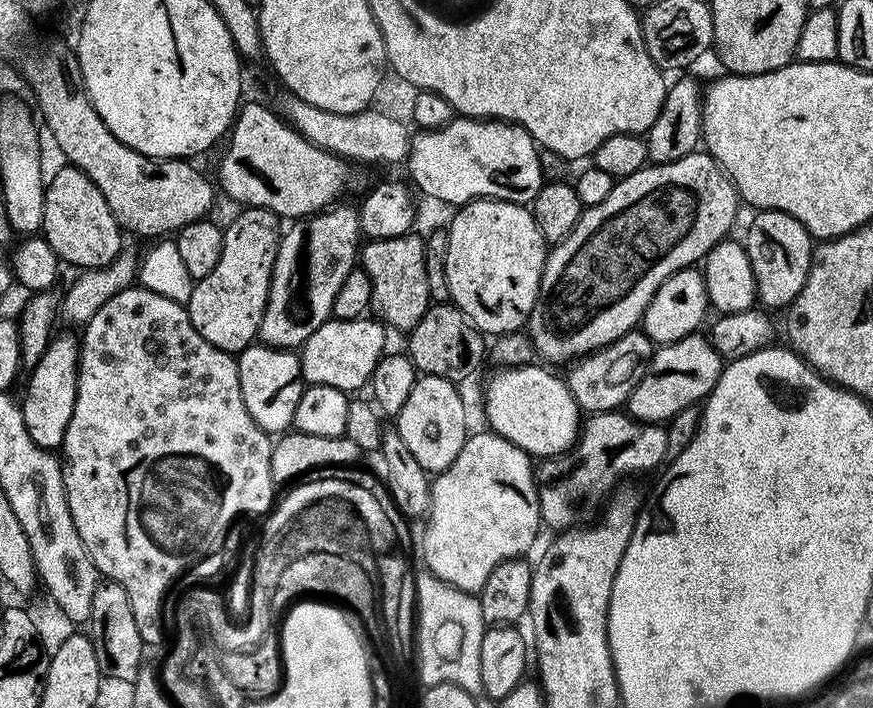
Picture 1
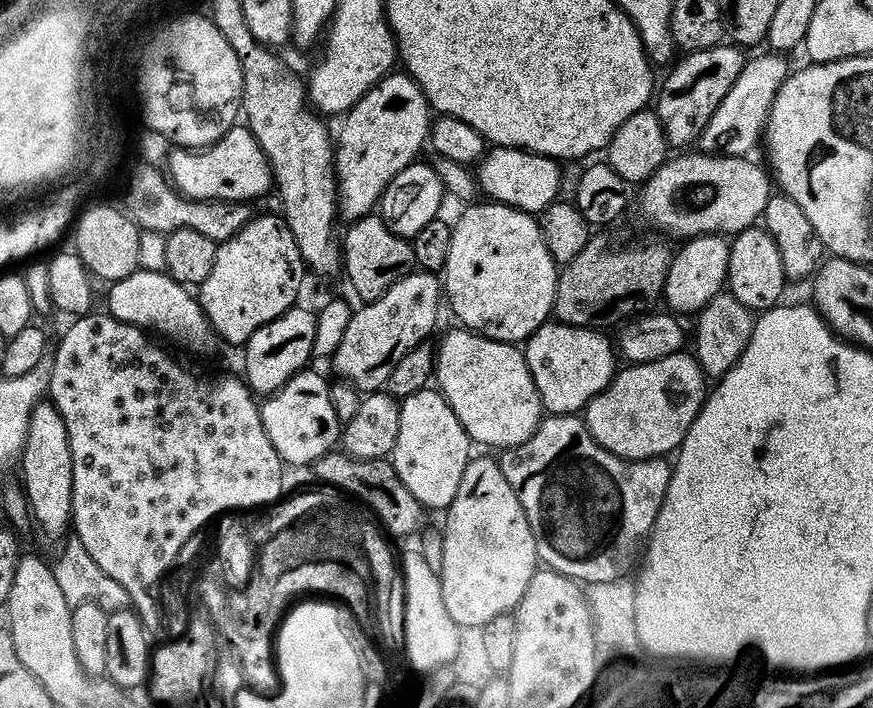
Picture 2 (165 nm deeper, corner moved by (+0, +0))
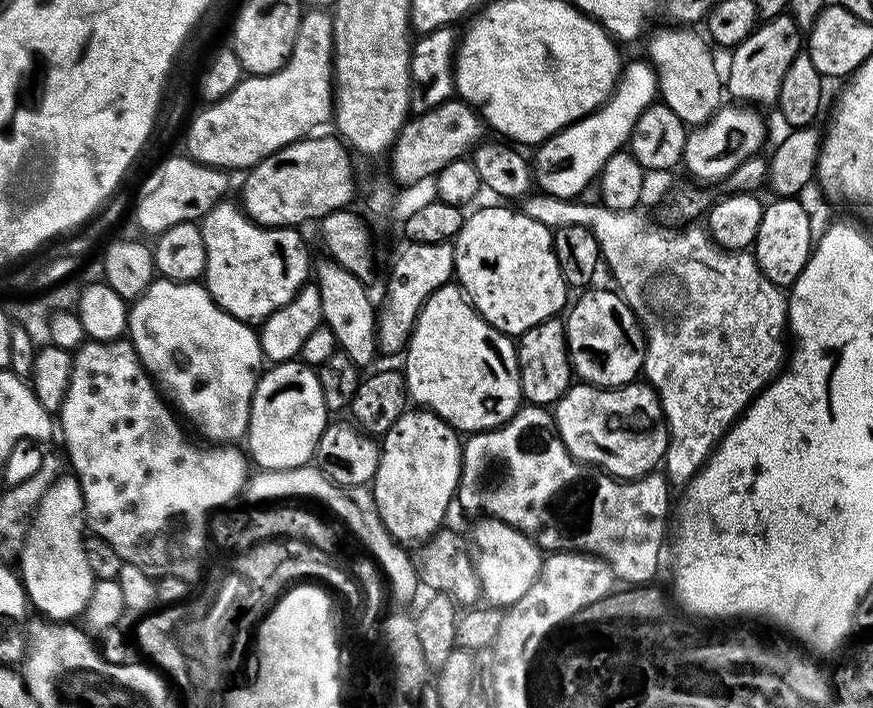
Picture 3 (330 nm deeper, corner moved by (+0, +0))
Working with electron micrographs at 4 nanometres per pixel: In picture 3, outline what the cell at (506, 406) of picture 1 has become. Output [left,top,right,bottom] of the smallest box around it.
[403,282,522,434]

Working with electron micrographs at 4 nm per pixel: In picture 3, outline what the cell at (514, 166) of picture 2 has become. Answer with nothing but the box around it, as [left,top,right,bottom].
[534,62,658,201]

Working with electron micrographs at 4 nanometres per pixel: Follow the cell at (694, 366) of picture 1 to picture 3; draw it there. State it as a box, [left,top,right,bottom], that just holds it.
[554,382,668,480]

